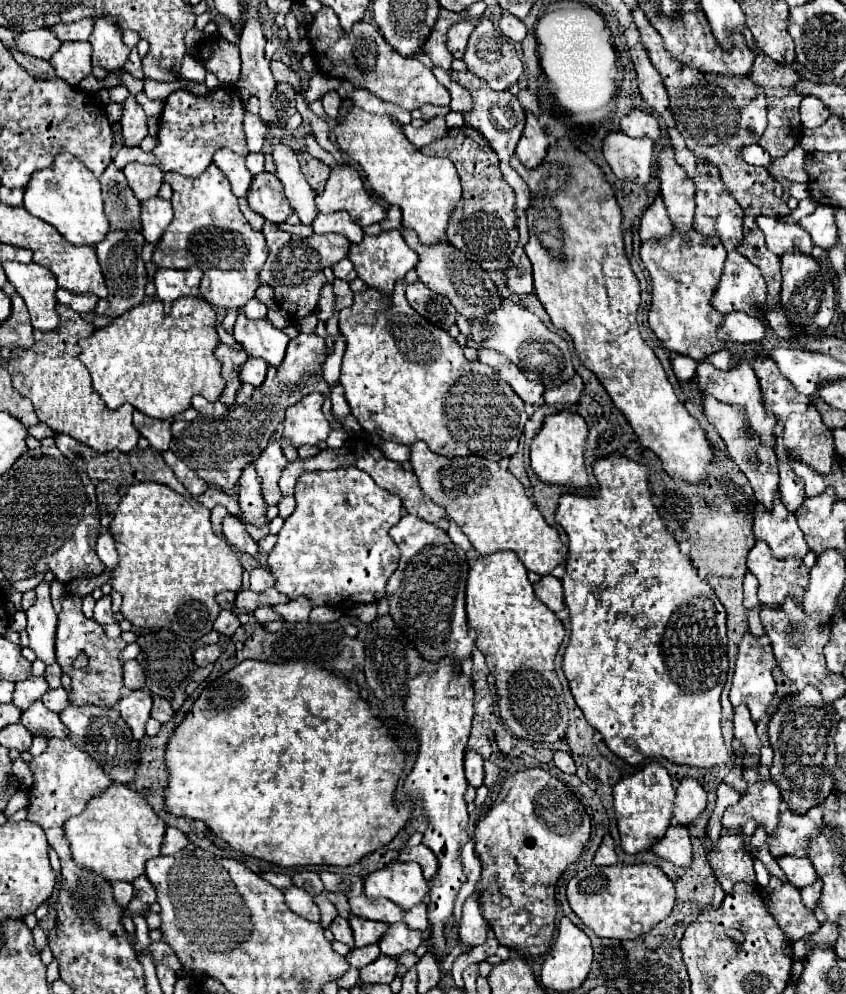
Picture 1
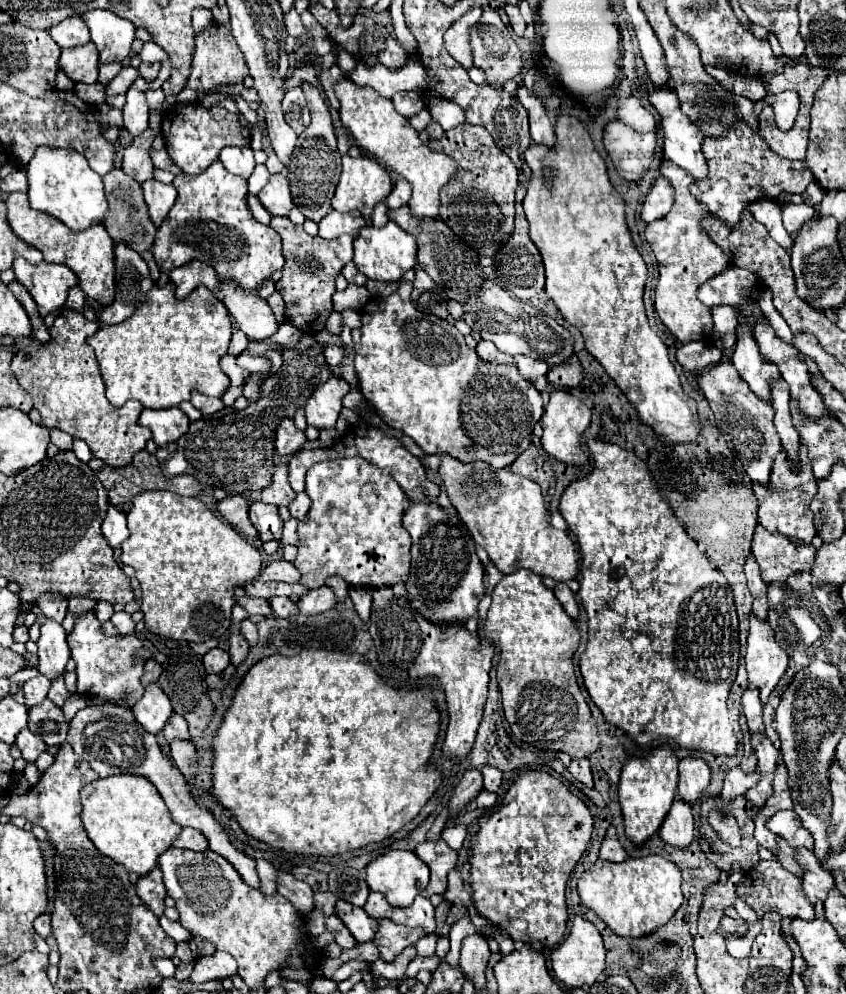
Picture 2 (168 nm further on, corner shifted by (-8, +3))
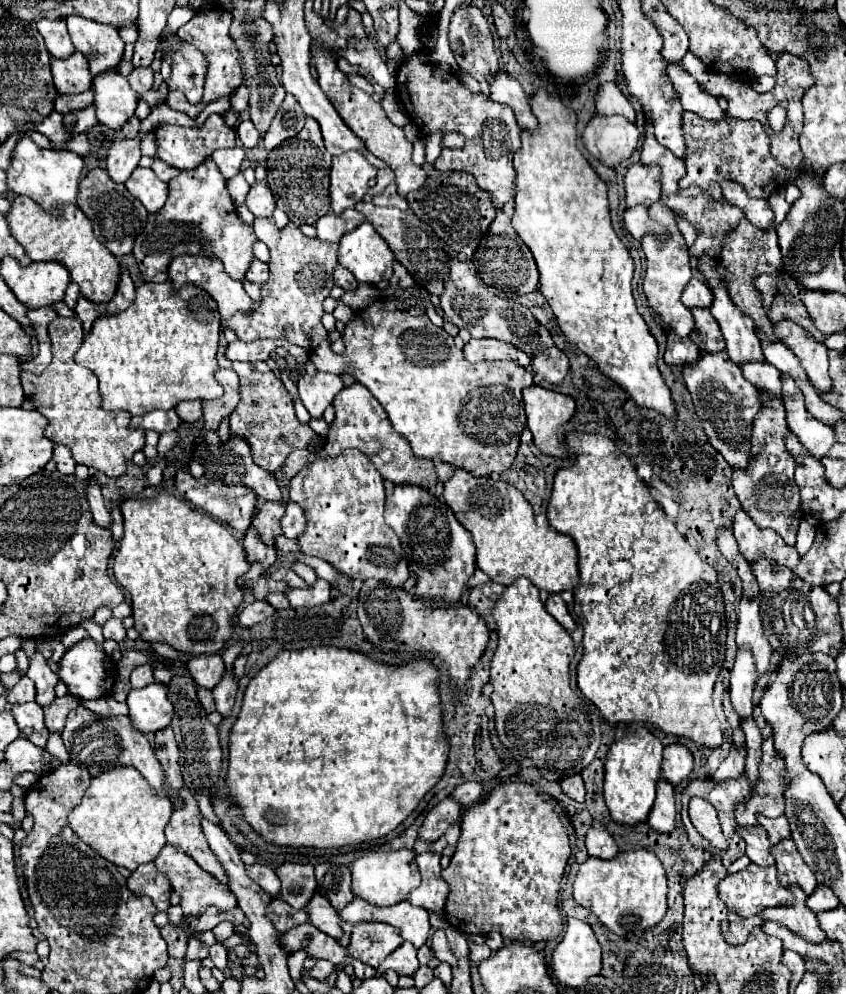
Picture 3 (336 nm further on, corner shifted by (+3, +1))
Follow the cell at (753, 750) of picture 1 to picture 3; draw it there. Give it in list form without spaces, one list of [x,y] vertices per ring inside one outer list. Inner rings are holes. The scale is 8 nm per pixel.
[[[747,647],[737,649],[737,659],[731,669],[731,703],[735,711],[741,717],[749,717],[753,713],[753,703],[751,703],[751,693],[755,687],[755,659]]]

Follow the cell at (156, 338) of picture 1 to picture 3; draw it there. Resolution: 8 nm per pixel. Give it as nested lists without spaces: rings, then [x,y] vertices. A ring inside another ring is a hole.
[[[165,281],[165,283],[143,283],[143,287],[137,287],[137,297],[135,297],[135,301],[131,303],[131,307],[127,311],[123,311],[119,315],[99,317],[93,323],[93,329],[83,337],[83,343],[77,349],[77,353],[75,353],[75,363],[91,369],[97,375],[99,391],[103,395],[103,409],[129,411],[131,415],[145,415],[147,411],[153,411],[153,409],[171,409],[183,399],[201,399],[203,401],[203,399],[219,399],[223,395],[223,387],[215,379],[215,371],[219,369],[217,359],[215,359],[215,353],[217,353],[217,347],[219,347],[219,335],[221,335],[219,309],[217,309],[215,299],[207,291],[203,291],[203,289],[199,289],[199,287],[191,285],[191,283],[183,285],[179,291],[173,291],[173,283],[171,281]]]

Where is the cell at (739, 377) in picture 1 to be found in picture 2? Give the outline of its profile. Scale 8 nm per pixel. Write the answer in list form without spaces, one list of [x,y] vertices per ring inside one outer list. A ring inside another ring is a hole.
[[[740,319],[738,343],[736,343],[736,349],[732,355],[732,363],[734,363],[734,369],[738,371],[738,375],[754,391],[754,395],[772,405],[772,381],[778,379],[780,373],[778,373],[778,367],[774,367],[762,359],[762,355],[758,353],[754,335],[744,319]]]

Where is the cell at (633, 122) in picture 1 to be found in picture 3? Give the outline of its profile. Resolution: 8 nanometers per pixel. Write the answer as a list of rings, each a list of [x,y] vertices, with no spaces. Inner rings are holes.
[[[615,83],[599,85],[595,93],[595,109],[599,115],[623,115],[635,121],[635,109]]]

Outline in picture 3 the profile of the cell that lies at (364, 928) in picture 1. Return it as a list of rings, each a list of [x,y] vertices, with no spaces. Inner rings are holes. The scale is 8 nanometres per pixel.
[[[315,893],[315,897],[311,897],[311,903],[307,903],[305,907],[309,921],[323,933],[339,939],[341,937],[341,917],[337,915],[335,907],[331,907],[331,903],[327,903],[327,899],[323,899],[323,895]]]

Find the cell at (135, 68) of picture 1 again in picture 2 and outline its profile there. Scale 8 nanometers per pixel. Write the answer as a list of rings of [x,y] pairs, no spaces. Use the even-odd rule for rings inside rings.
[[[140,63],[140,67],[138,67],[138,75],[144,77],[148,83],[152,79],[156,79],[158,71],[160,71],[160,63]]]

